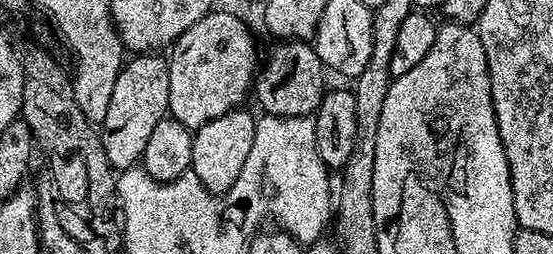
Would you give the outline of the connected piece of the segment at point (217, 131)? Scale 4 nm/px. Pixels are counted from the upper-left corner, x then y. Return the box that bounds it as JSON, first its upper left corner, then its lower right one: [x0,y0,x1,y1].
[191,110,257,196]

